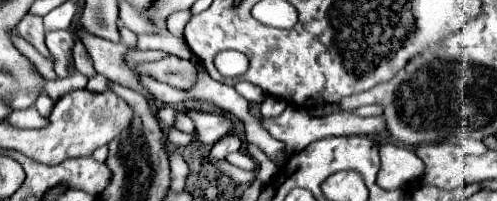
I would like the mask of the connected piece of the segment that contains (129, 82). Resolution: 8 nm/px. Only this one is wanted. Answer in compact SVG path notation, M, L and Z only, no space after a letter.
M76 27L76 35L78 39L86 45L92 61L94 61L94 69L108 77L110 81L114 83L120 83L120 85L126 85L134 91L138 91L140 95L152 99L152 95L148 93L148 89L140 83L136 71L132 71L126 63L124 63L124 55L130 51L128 45L124 43L112 43L112 41L106 41L106 39L100 39L100 37L94 37L90 33L86 33L84 29Z

